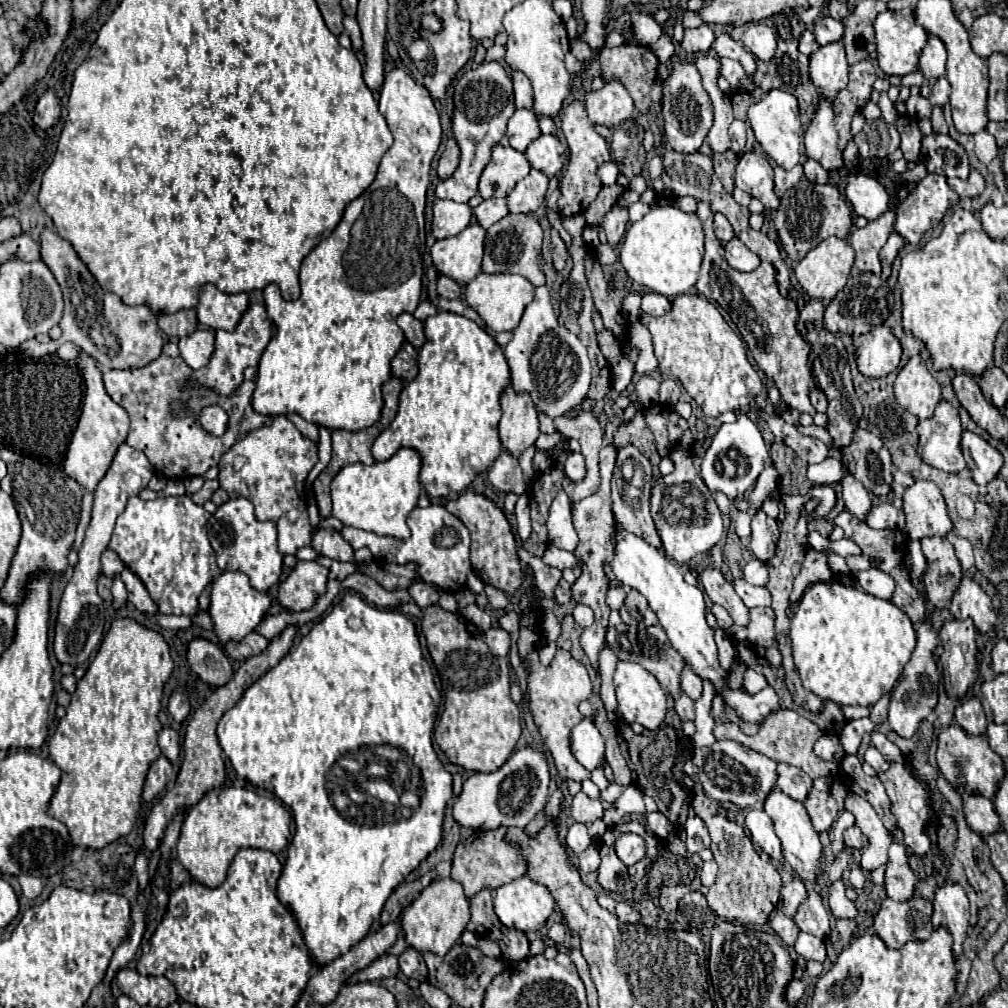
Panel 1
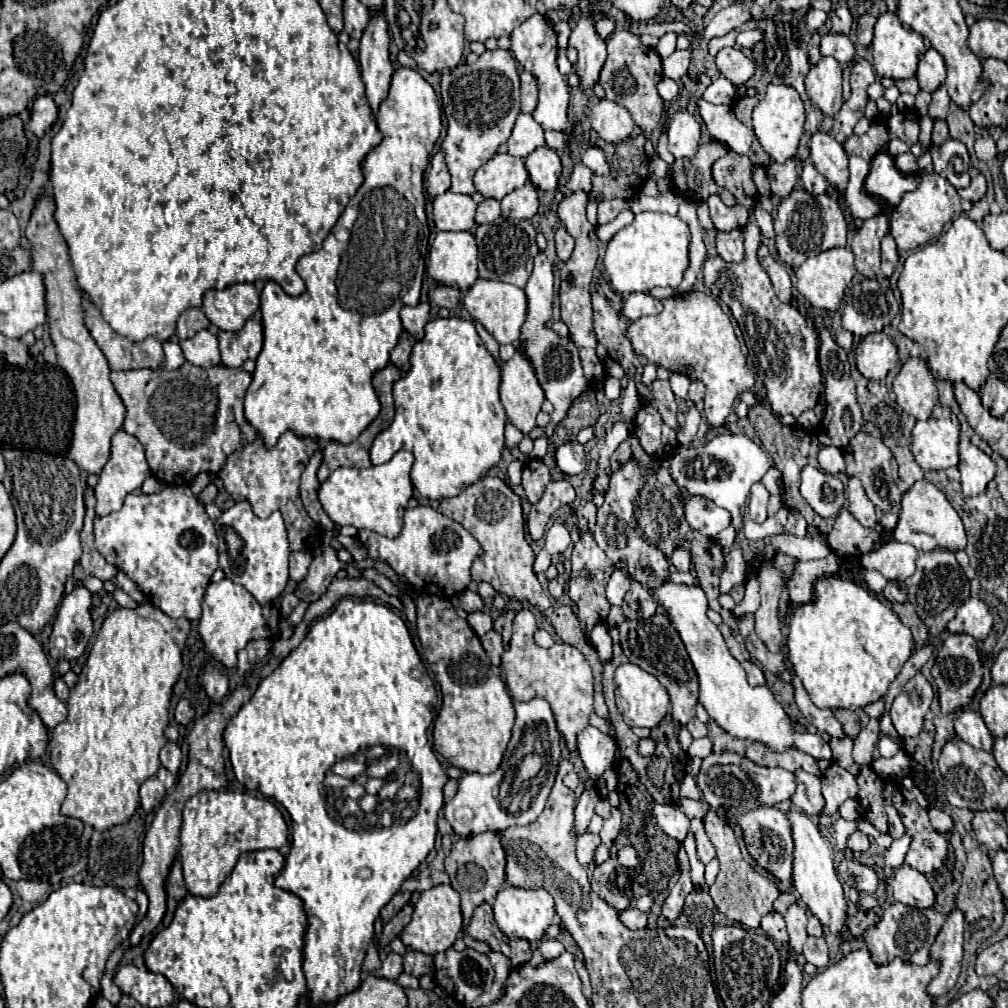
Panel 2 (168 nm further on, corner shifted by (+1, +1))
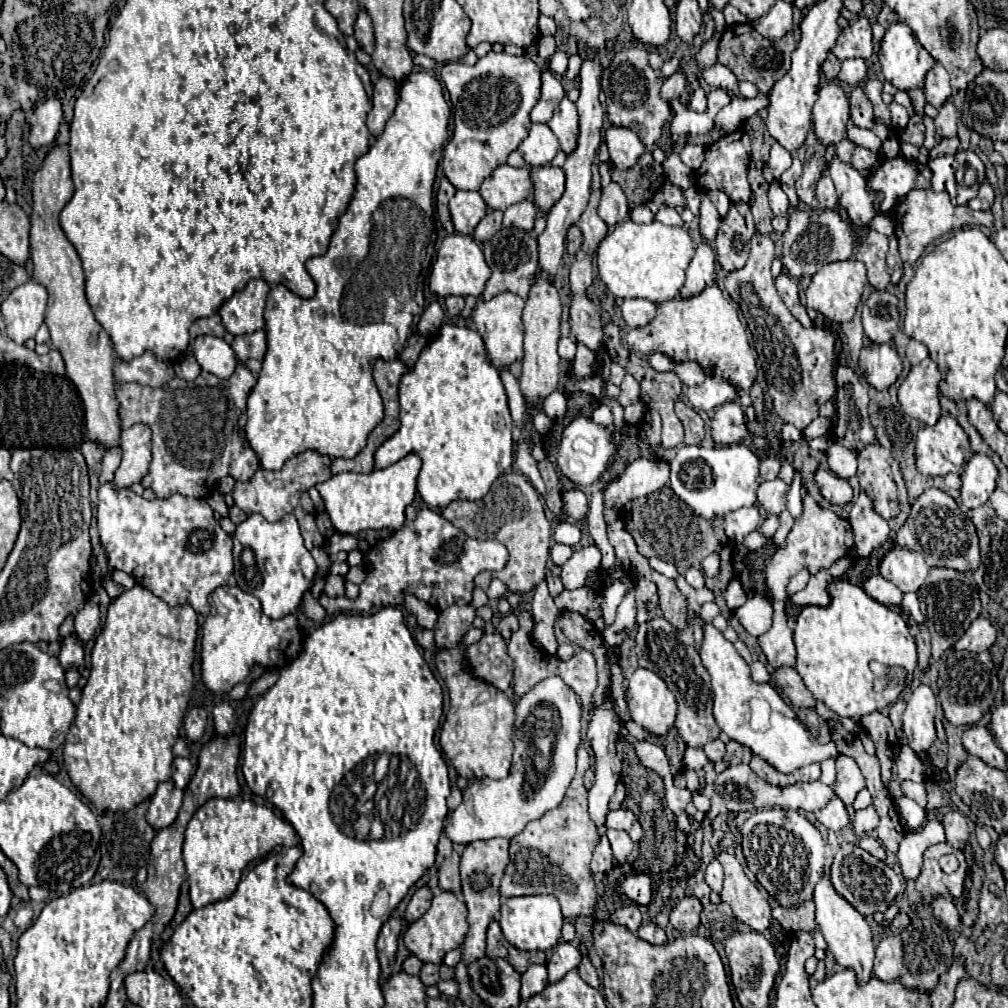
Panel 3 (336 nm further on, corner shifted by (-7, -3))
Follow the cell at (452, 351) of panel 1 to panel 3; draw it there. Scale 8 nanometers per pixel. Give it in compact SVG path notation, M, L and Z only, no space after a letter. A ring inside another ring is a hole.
M455 324L441 326L439 336L423 348L415 368L403 374L399 384L399 402L401 428L377 448L375 468L387 468L405 458L409 452L417 454L423 460L417 490L429 506L445 508L453 500L481 500L489 492L493 480L511 468L513 420L507 406L507 394L499 370L485 356L485 344L479 332L459 328Z

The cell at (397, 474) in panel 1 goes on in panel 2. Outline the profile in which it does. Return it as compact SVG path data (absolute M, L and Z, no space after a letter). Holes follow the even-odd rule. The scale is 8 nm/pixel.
M399 450L389 462L379 466L369 466L365 470L337 468L319 486L319 502L337 526L351 524L355 528L365 528L387 538L395 538L403 528L403 510L413 494L413 484L409 480L411 466L413 454L407 450Z

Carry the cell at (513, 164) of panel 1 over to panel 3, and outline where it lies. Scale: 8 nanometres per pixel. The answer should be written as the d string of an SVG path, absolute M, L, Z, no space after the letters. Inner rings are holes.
M503 164L493 170L489 178L483 180L479 194L487 202L487 206L495 210L505 210L513 202L521 202L533 192L533 184L527 168L513 168Z

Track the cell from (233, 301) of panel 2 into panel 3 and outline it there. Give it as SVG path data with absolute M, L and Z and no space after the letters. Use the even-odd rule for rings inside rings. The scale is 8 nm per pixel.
M253 280L243 290L235 292L219 310L223 326L229 334L249 334L261 330L265 300L269 294L269 284L265 280Z

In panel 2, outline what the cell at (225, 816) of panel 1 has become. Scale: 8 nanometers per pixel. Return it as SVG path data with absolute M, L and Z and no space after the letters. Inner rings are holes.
M226 789L199 792L185 804L181 826L179 856L187 892L201 898L213 898L243 852L265 848L279 850L287 842L289 830L285 818L271 800Z

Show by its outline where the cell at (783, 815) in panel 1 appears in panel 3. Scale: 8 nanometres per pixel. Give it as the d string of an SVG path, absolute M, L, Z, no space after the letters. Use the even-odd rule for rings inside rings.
M827 868L823 870L819 882L815 884L813 902L815 902L815 918L817 918L817 924L819 924L819 930L823 932L825 940L827 940L827 946L829 946L829 950L831 950L833 956L835 956L835 962L837 962L839 966L845 966L845 968L855 970L859 982L867 982L869 976L871 976L871 970L873 970L873 956L875 956L873 936L871 936L869 924L865 922L863 914L859 914L859 912L833 888L833 884L831 884L831 880L829 880L829 870L827 870Z

